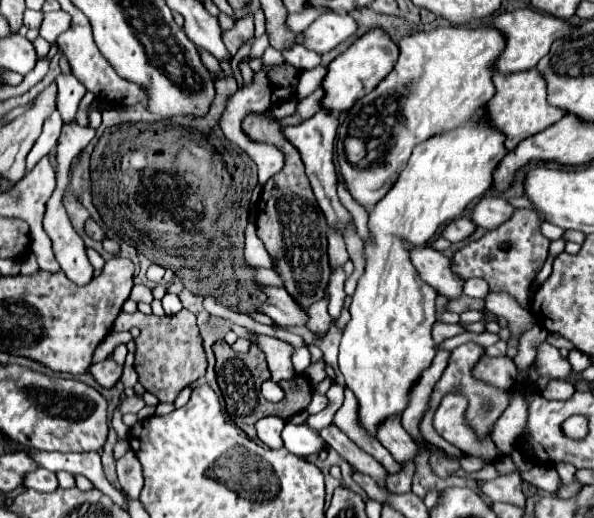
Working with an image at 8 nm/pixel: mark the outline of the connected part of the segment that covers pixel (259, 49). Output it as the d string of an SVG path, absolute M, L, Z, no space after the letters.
M265 32L260 38L254 40L250 53L243 60L249 63L252 58L262 57L264 51L269 46L269 36Z

